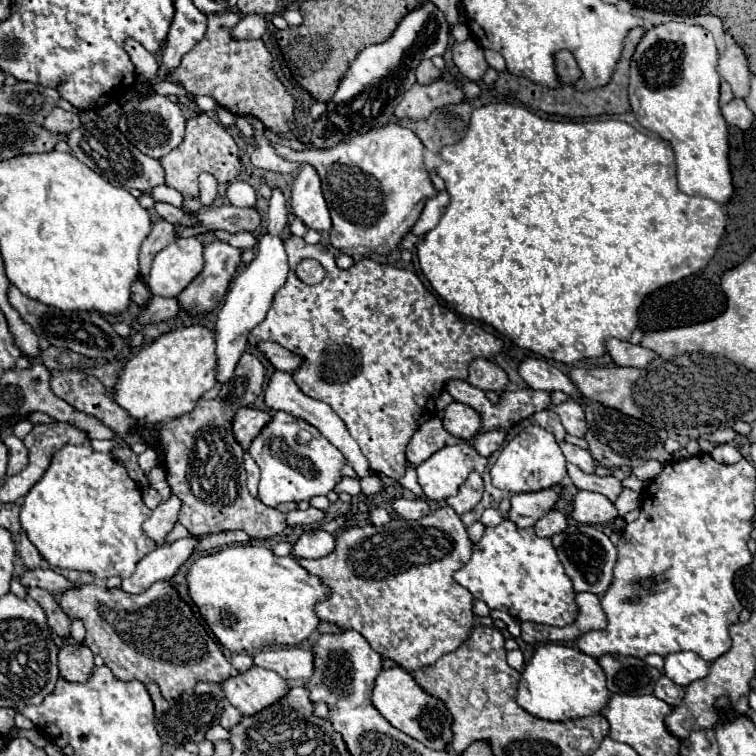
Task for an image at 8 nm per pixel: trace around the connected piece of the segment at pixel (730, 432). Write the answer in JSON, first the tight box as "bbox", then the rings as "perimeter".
{"bbox":[708,427,738,443],"perimeter":[[[726,427],[726,429],[720,429],[720,431],[712,433],[712,435],[708,435],[708,441],[712,441],[712,443],[730,443],[730,441],[734,441],[736,437],[738,437],[738,433],[736,433],[734,429]]]}

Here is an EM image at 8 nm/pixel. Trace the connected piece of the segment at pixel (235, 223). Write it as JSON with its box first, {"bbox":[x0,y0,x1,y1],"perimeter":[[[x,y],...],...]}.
{"bbox":[180,205,260,237],"perimeter":[[[222,205],[222,207],[210,207],[208,211],[198,213],[200,225],[196,227],[186,227],[180,225],[180,237],[190,237],[190,235],[200,235],[208,233],[214,229],[224,229],[228,233],[240,233],[240,231],[250,231],[254,233],[260,227],[260,215],[254,207],[234,207],[234,205]]]}

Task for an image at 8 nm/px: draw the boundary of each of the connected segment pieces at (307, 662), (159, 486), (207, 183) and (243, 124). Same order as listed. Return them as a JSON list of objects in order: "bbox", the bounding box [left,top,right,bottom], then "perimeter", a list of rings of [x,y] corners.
[{"bbox":[254,647,312,681],"perimeter":[[[306,647],[264,649],[254,657],[254,667],[272,669],[284,679],[308,681],[312,675],[312,651]]]},{"bbox":[146,467,170,499],"perimeter":[[[154,467],[146,477],[148,477],[148,481],[150,481],[150,487],[154,487],[154,489],[162,495],[162,499],[168,499],[170,487],[168,487],[168,483],[166,483],[166,473],[164,473],[164,469],[162,469],[162,467]]]},{"bbox":[200,173,216,205],"perimeter":[[[200,173],[200,201],[204,205],[210,205],[216,197],[216,179],[210,173]]]},{"bbox":[234,117,254,139],"perimeter":[[[236,117],[234,127],[248,139],[254,139],[254,125],[248,121],[248,117]]]}]

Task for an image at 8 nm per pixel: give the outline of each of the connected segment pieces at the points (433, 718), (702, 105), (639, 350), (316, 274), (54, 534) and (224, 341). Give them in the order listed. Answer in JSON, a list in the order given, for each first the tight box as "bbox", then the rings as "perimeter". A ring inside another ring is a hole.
[{"bbox":[372,665,454,751],"perimeter":[[[394,665],[390,669],[384,669],[376,677],[376,685],[372,689],[372,703],[396,729],[400,729],[406,735],[418,739],[426,747],[432,747],[436,751],[444,751],[448,747],[448,743],[452,741],[452,723],[454,723],[454,719],[452,719],[448,707],[444,705],[444,701],[426,693],[414,681],[412,673],[408,673],[406,669],[398,667],[398,665]]]},{"bbox":[628,23,734,205],"perimeter":[[[664,23],[646,31],[636,47],[630,65],[630,87],[628,97],[632,113],[642,127],[654,131],[658,137],[670,141],[676,165],[678,165],[678,189],[686,195],[702,195],[720,205],[734,197],[732,173],[728,163],[728,125],[720,113],[720,75],[718,75],[718,53],[712,33],[698,25],[688,23]]]},{"bbox":[606,339,658,367],"perimeter":[[[610,339],[606,343],[608,347],[608,353],[612,355],[614,363],[616,365],[622,365],[622,367],[646,367],[652,359],[656,359],[658,355],[648,349],[648,347],[642,347],[642,345],[632,345],[628,341],[620,341],[620,339]]]},{"bbox":[296,259,326,285],"perimeter":[[[304,259],[304,261],[296,267],[296,275],[298,275],[304,283],[308,283],[308,285],[316,285],[316,283],[320,283],[320,281],[324,279],[326,271],[324,271],[324,267],[322,267],[316,259]],[[304,265],[312,265],[312,271],[310,271],[308,267],[304,267]]]},{"bbox":[20,445,158,579],"perimeter":[[[66,445],[54,455],[44,477],[24,497],[20,511],[22,529],[50,565],[88,571],[98,579],[126,579],[136,569],[136,563],[158,547],[158,543],[152,541],[142,529],[142,523],[152,515],[142,501],[142,491],[130,479],[126,467],[114,459],[116,457],[112,453],[98,453],[90,445]]]},{"bbox":[216,187,288,383],"perimeter":[[[274,187],[272,197],[270,197],[270,207],[268,207],[268,227],[266,233],[258,241],[258,255],[254,261],[234,279],[232,289],[228,291],[224,305],[218,313],[216,321],[216,355],[218,355],[218,383],[226,383],[234,375],[234,367],[240,359],[240,355],[246,349],[248,343],[248,333],[264,321],[268,307],[272,303],[274,293],[284,285],[286,275],[288,275],[288,259],[282,243],[282,233],[284,227],[288,225],[288,209],[286,209],[286,197],[284,193]]]}]

